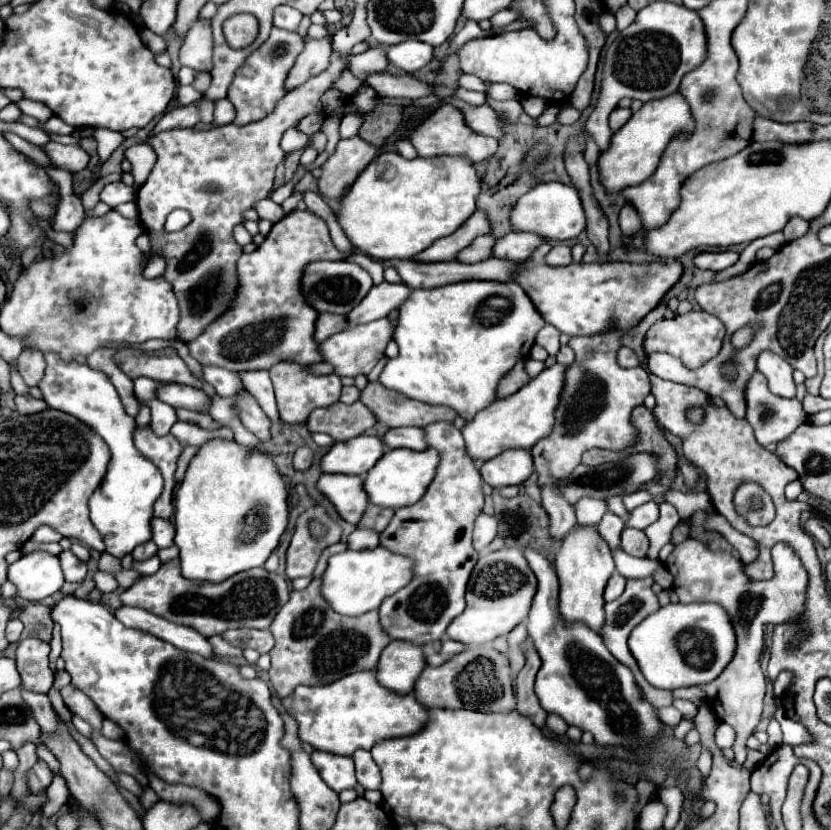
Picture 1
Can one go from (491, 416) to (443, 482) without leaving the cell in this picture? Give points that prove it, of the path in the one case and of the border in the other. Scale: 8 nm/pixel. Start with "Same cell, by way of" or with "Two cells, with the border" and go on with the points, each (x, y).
Two cells, with the border (461, 430), (466, 444), (467, 452), (475, 460)

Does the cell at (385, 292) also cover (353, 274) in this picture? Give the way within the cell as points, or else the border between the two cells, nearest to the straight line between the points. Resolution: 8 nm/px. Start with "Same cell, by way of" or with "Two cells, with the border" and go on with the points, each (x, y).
Two cells, with the border (347, 316), (356, 305), (362, 302), (362, 299), (368, 295), (370, 289), (375, 284)

